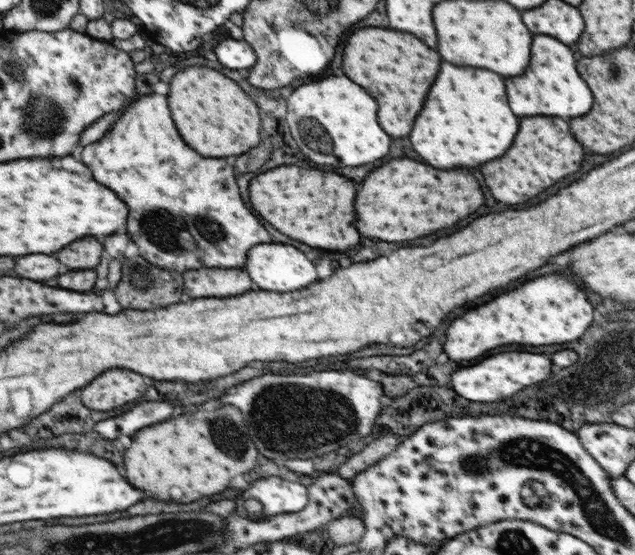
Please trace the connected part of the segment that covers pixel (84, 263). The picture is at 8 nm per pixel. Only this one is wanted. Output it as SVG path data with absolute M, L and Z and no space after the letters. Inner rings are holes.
M80 239L80 243L72 243L72 247L64 247L58 253L58 261L70 269L94 269L102 259L102 245L92 239Z

